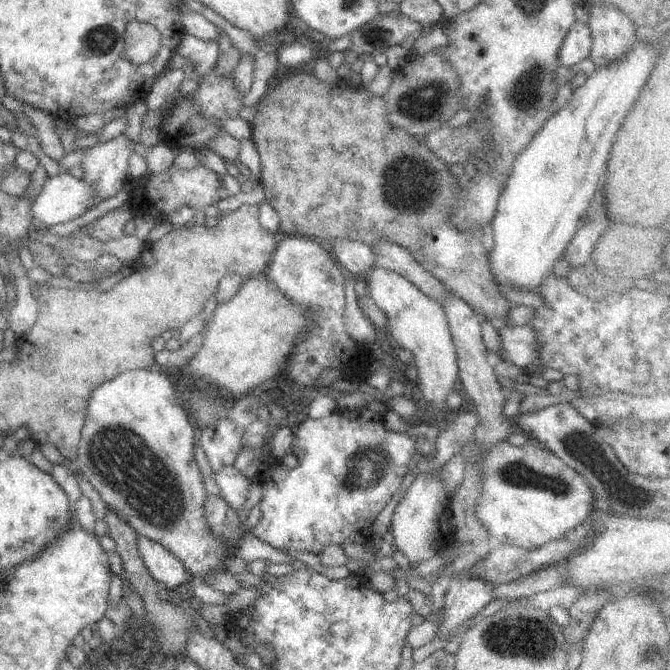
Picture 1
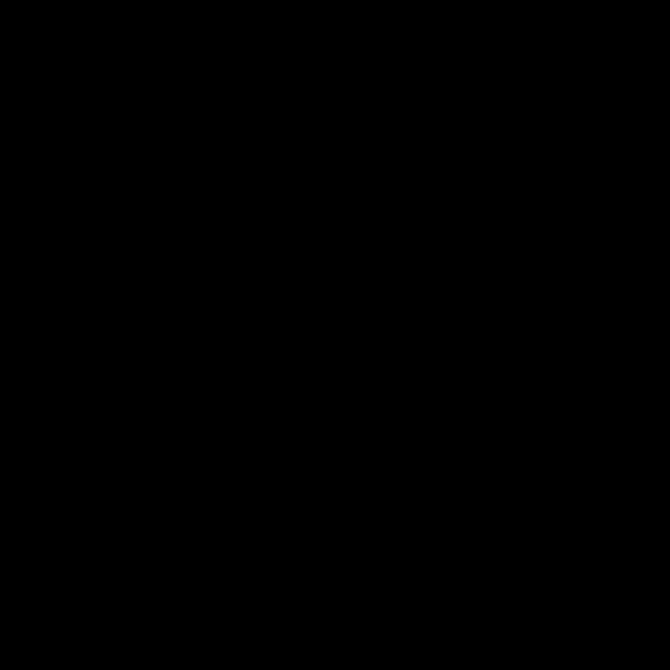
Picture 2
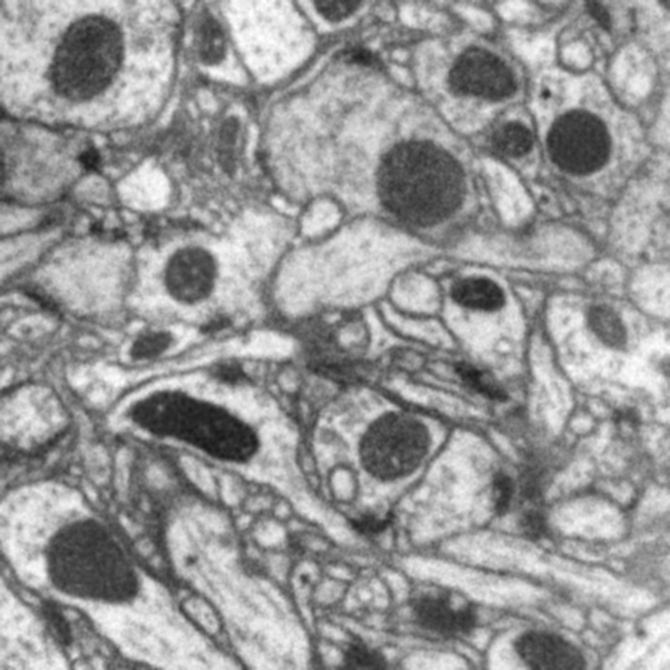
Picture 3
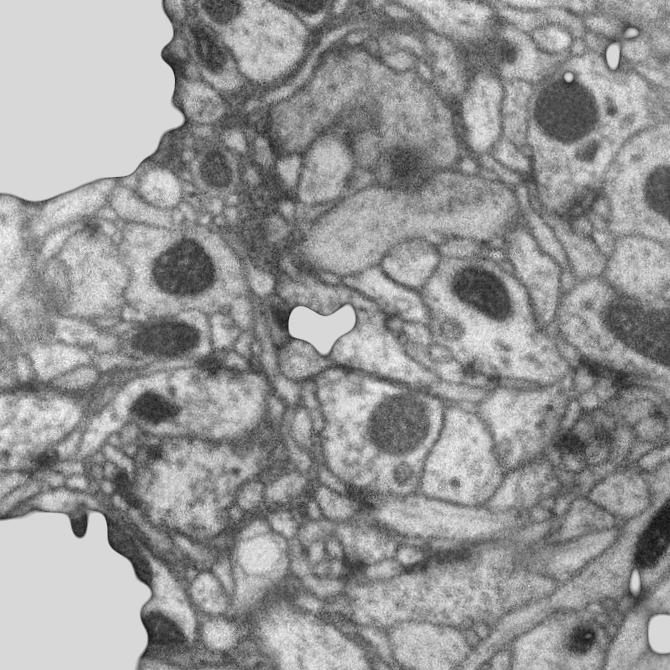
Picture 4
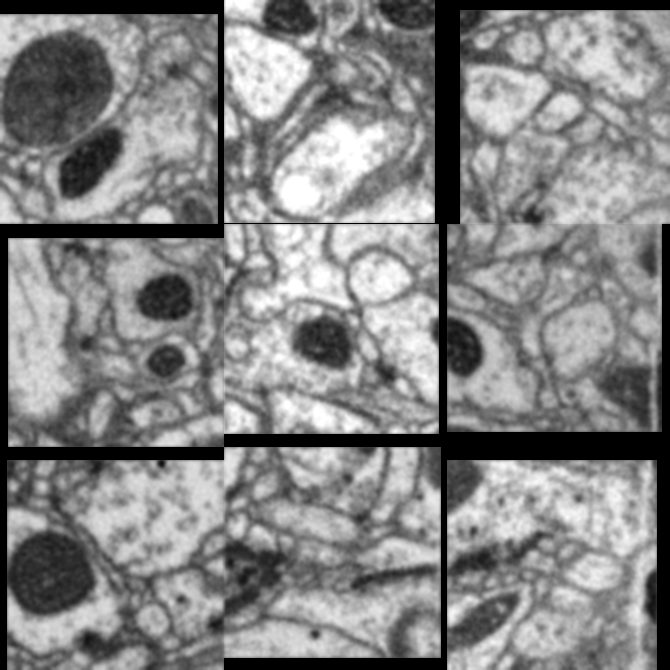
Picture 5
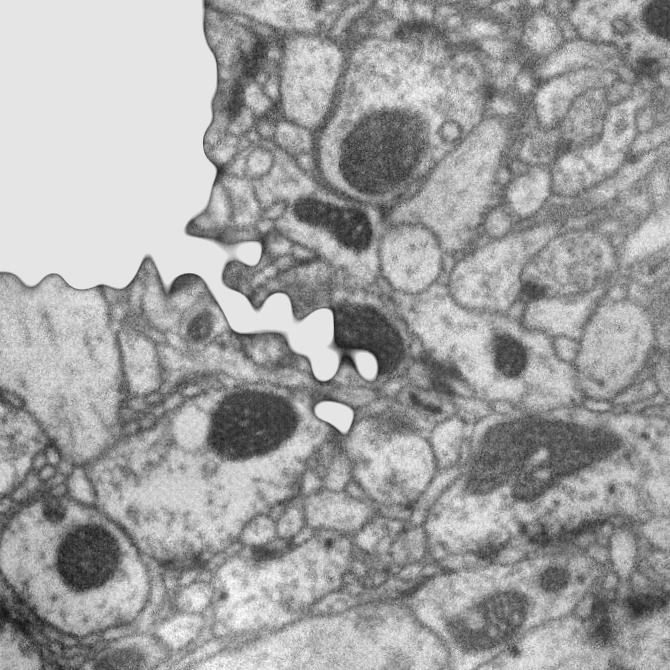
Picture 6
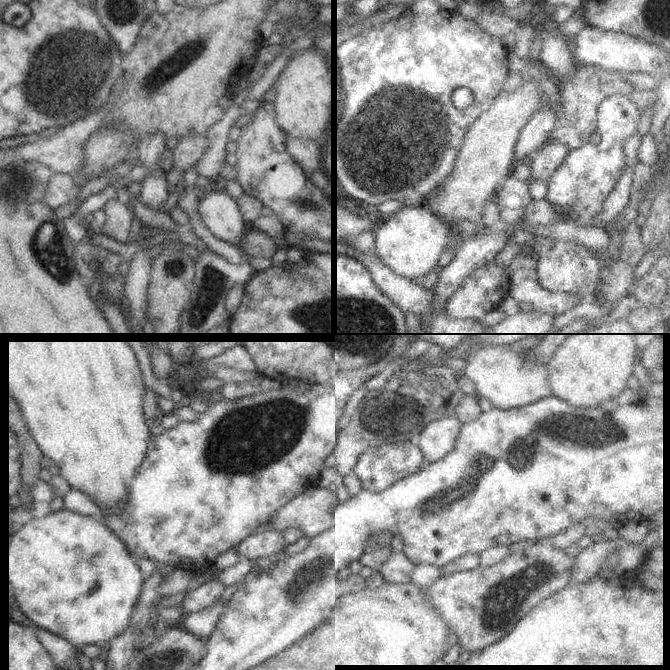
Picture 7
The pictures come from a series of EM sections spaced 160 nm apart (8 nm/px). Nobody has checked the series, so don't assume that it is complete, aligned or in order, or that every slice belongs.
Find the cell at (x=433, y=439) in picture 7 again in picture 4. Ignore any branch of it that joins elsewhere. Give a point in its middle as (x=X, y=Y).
(x=461, y=468)

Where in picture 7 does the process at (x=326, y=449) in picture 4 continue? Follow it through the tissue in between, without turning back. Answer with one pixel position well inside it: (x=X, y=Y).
(x=379, y=467)

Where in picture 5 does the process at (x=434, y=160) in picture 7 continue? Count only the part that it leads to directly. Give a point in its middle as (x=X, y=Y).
(x=325, y=167)

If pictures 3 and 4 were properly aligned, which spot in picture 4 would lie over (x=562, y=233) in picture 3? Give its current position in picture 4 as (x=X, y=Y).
(x=548, y=206)

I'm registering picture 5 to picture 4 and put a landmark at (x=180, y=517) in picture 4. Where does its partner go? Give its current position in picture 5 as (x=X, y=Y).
(x=137, y=543)

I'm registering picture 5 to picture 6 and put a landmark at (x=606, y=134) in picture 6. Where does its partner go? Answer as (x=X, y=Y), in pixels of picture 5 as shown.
(x=589, y=170)

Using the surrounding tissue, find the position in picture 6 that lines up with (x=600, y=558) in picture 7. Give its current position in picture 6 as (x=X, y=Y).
(x=608, y=564)

